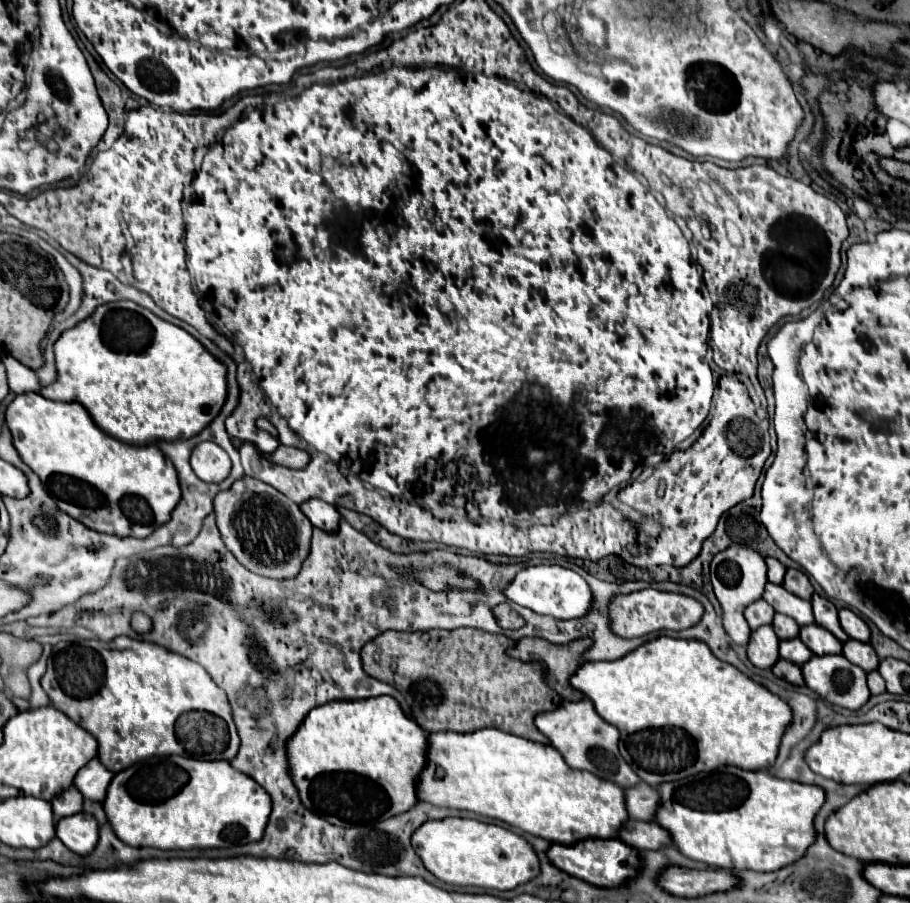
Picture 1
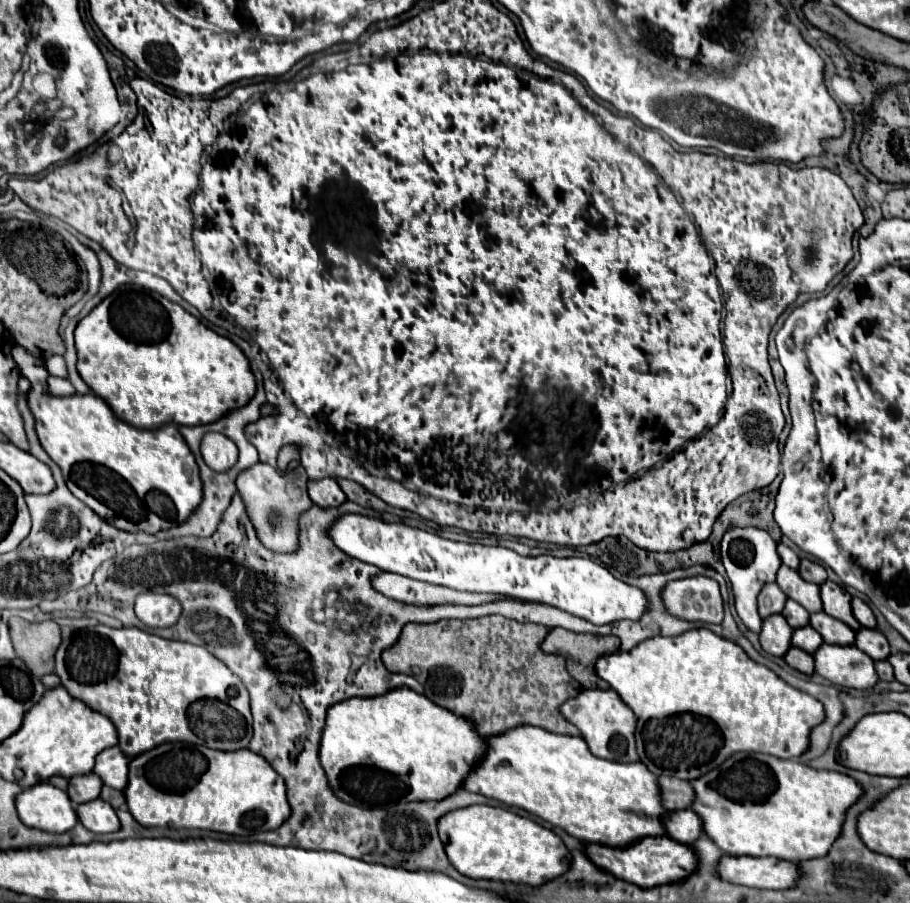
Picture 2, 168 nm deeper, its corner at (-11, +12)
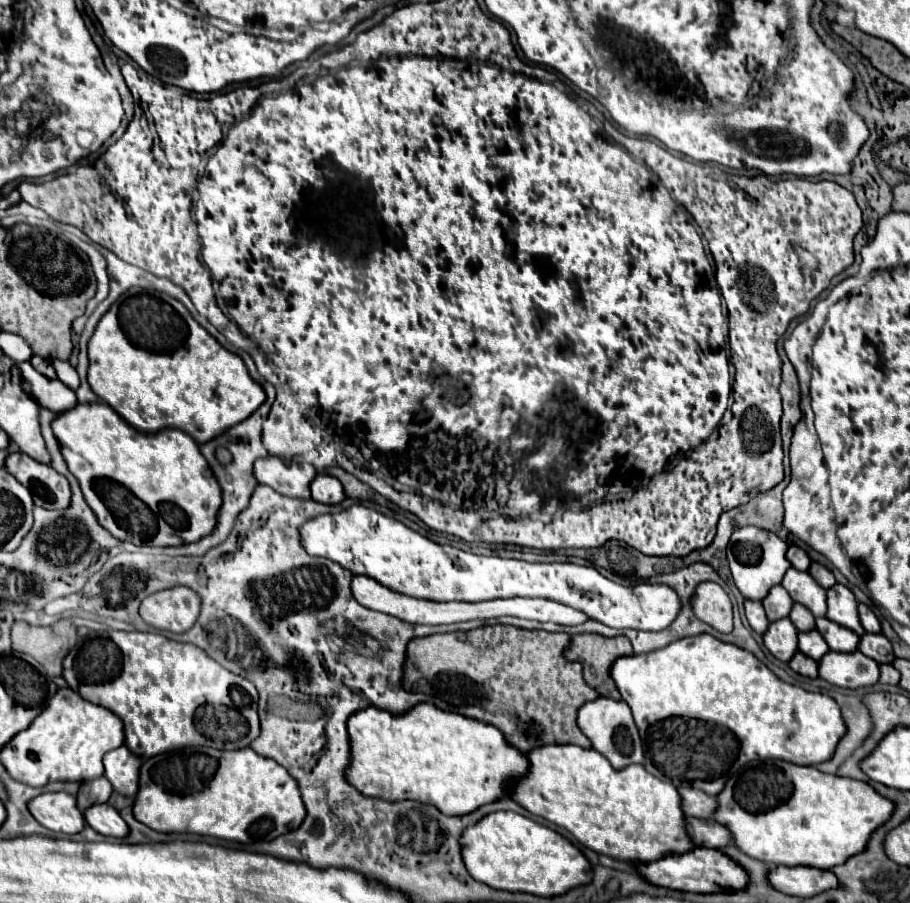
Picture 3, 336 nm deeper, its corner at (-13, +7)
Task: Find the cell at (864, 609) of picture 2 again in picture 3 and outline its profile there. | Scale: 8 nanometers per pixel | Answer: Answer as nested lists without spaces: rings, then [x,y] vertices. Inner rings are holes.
[[[859,604],[859,620],[861,620],[865,632],[881,632],[881,624],[879,624],[877,616],[865,604]]]

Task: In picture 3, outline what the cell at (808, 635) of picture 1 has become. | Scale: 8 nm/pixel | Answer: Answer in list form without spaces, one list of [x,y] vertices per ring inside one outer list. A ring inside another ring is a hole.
[[[819,618],[817,620],[817,630],[819,630],[819,634],[823,634],[823,638],[825,638],[825,642],[829,644],[831,650],[835,650],[835,652],[857,650],[859,636],[855,632],[831,622],[829,618]]]

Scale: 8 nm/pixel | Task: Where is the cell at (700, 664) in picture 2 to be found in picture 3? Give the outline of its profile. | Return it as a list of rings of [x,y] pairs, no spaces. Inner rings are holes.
[[[709,634],[681,638],[655,652],[617,658],[611,676],[621,698],[629,704],[643,738],[647,750],[645,770],[655,778],[669,778],[677,788],[693,786],[717,796],[725,786],[727,774],[751,760],[785,760],[799,766],[815,766],[833,756],[839,738],[845,734],[845,724],[833,698],[779,680],[751,652]]]

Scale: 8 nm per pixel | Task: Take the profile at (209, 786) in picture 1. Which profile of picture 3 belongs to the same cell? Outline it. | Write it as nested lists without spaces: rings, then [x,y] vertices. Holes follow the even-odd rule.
[[[207,748],[207,752],[177,750],[145,760],[139,772],[139,792],[135,798],[133,814],[135,820],[155,832],[195,832],[247,844],[257,840],[273,840],[295,830],[305,818],[305,806],[301,802],[297,782],[275,760],[255,754],[251,748],[235,752]]]

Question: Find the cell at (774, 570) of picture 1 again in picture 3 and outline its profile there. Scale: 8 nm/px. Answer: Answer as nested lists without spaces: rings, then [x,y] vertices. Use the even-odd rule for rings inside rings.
[[[789,546],[789,550],[787,550],[787,560],[791,562],[791,566],[793,568],[797,568],[797,570],[801,570],[801,572],[805,572],[807,568],[809,568],[809,556],[801,550],[801,548],[797,548],[797,546]]]

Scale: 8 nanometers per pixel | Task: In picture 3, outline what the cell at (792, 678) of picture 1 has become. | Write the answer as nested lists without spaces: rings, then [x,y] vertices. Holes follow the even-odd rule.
[[[797,652],[797,654],[791,658],[789,666],[791,666],[795,672],[803,674],[803,676],[817,678],[817,662],[815,662],[813,658],[807,658],[807,656],[801,654],[801,652]]]

